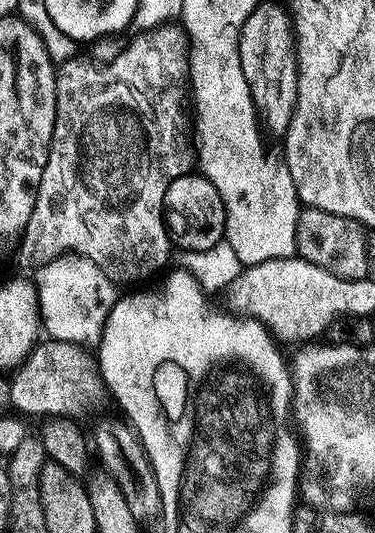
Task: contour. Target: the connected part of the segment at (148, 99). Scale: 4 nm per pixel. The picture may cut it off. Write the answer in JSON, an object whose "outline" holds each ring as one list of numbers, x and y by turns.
{"outline":[[168,22,162,26,157,26,155,29,145,30,141,34,136,34,131,38,129,47,126,48,122,54,117,54,105,67,96,66,93,62,88,62,83,56,76,56,70,59,69,62,65,62,56,67,57,72,57,111,55,112,55,128,53,129,53,139,49,145,49,155,47,156,47,164,43,168,43,176,39,180,39,188,37,189,37,195,35,196,35,208,31,212,31,220,27,220,25,225,25,231,21,233,21,240,19,243,19,251,21,250,21,262,25,266,30,268,36,268,47,264,51,260,55,260,61,254,74,253,84,254,85,257,93,259,95,264,101,266,101,271,110,278,114,284,122,284,121,282,137,282,133,284,141,284,144,278,149,278,152,274,160,275,162,271,170,265,169,252,171,250,171,243,169,241,169,232,165,226,164,206,167,188,170,187,172,180,178,179,179,176,190,173,191,166,189,166,189,158,191,162,191,140,189,140,185,134,185,116,183,114,183,84,185,85,186,78,188,77,188,35,184,31,184,27,175,22]]}

